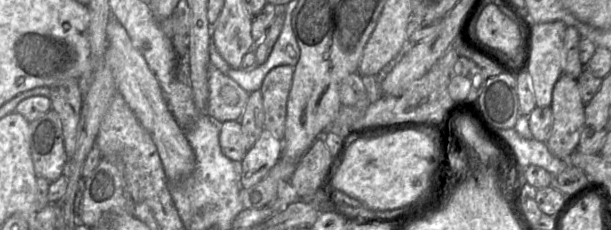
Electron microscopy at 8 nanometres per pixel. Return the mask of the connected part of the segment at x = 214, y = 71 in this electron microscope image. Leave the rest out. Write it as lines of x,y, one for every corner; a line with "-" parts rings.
211,63
208,84
206,113
219,124
225,121
240,121
250,93

